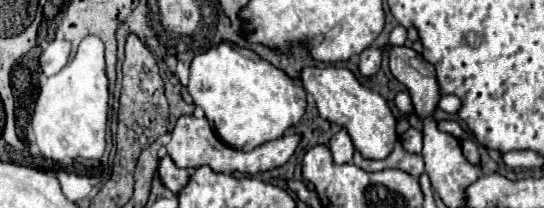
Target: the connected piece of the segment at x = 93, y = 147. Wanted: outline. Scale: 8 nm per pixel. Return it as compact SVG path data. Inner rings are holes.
M86 37L78 47L76 57L60 73L40 81L30 129L42 155L63 165L76 157L100 159L106 149L108 97L104 45L98 37Z

